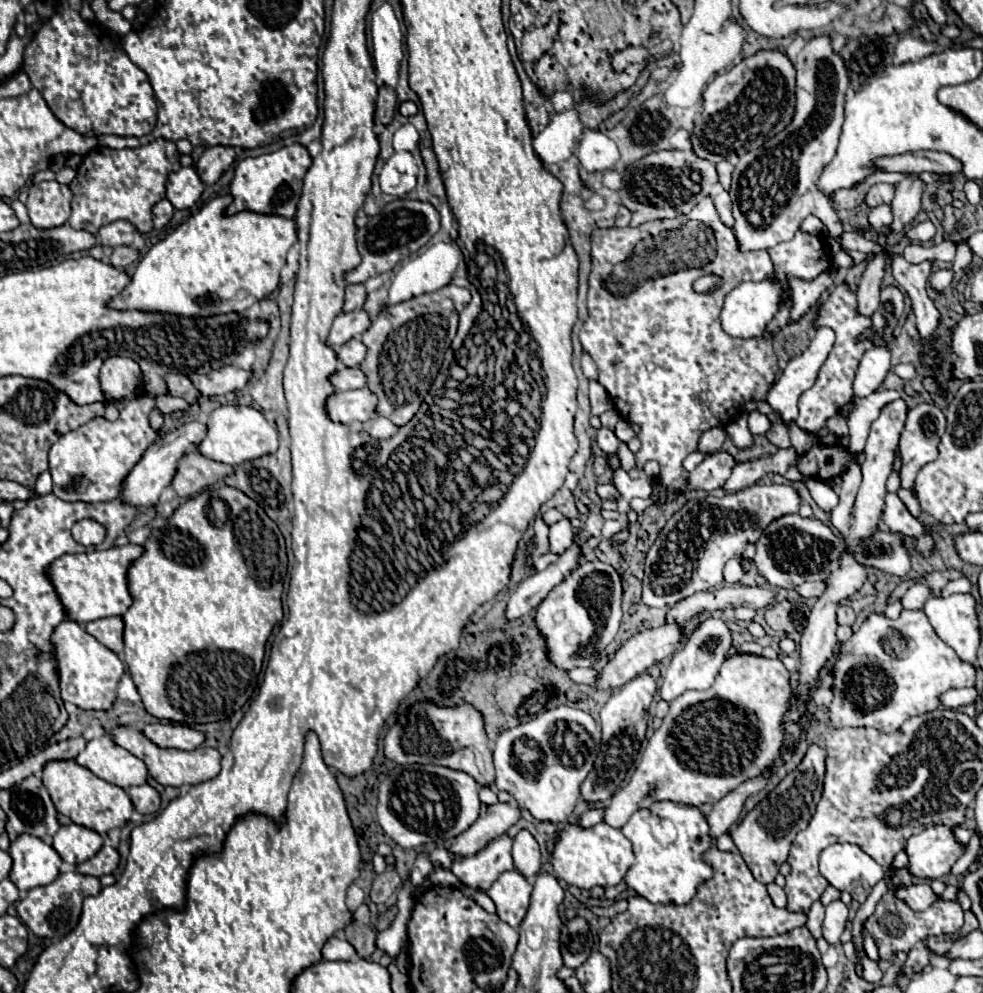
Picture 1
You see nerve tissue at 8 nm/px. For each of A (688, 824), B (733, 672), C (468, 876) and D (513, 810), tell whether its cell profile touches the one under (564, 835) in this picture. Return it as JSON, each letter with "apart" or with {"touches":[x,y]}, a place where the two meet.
{"A":{"touches":[632,851]},"B":{"touches":[611,825]},"C":"apart","D":"apart"}

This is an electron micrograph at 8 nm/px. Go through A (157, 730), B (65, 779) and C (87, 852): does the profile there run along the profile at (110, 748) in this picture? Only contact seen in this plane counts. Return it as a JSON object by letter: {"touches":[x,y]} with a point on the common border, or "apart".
{"A":"apart","B":{"touches":[98,776]},"C":"apart"}

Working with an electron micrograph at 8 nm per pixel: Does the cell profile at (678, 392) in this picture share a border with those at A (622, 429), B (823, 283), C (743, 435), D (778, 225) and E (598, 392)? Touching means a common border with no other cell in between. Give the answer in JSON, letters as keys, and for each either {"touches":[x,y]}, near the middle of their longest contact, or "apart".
{"A":{"touches":[626,420]},"B":{"touches":[789,310]},"C":{"touches":[734,419]},"D":{"touches":[745,250]},"E":{"touches":[606,391]}}

